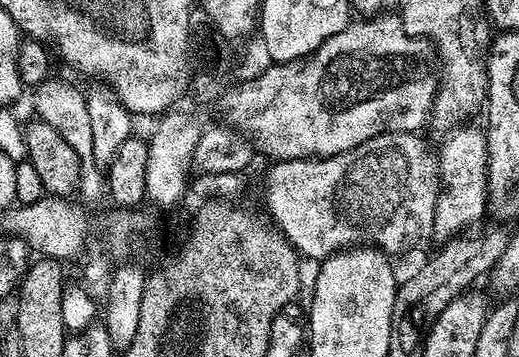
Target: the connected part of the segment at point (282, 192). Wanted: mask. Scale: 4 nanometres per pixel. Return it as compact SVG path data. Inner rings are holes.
M410 130L389 132L381 136L373 136L373 140L365 140L365 144L357 144L357 148L349 148L349 152L334 154L328 158L289 158L279 160L267 176L267 206L270 217L273 219L279 231L291 242L291 245L299 251L304 259L315 258L322 260L332 255L347 252L352 248L378 248L388 256L403 254L411 250L422 238L430 239L433 228L433 212L437 208L437 196L439 195L439 160L433 146L430 146L425 139L419 138L418 133Z

